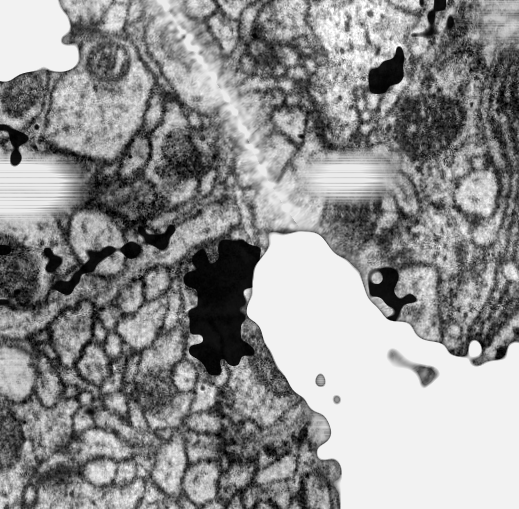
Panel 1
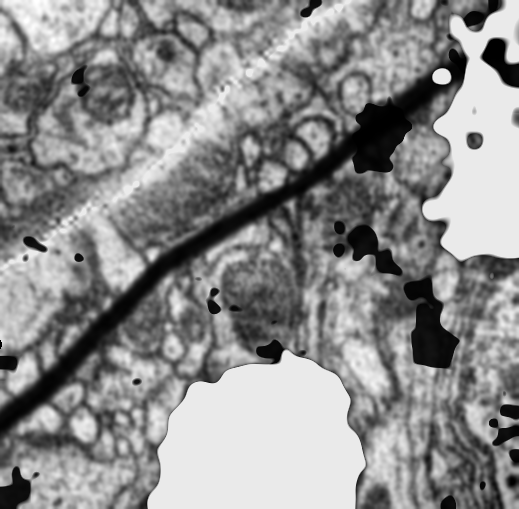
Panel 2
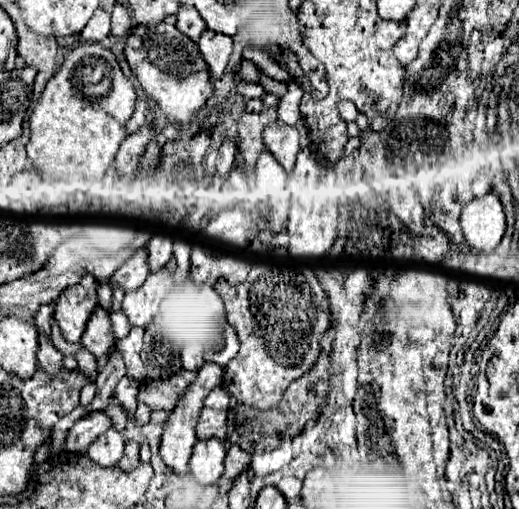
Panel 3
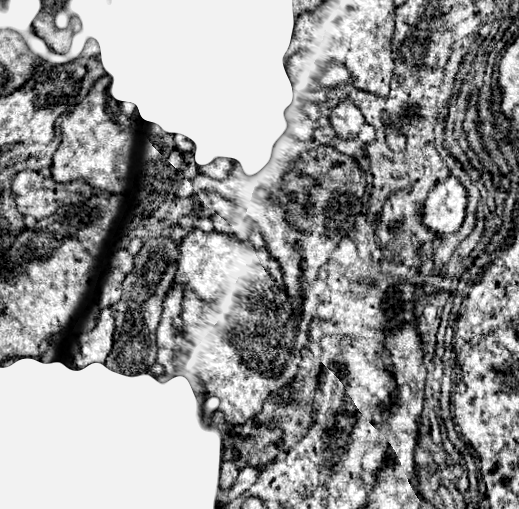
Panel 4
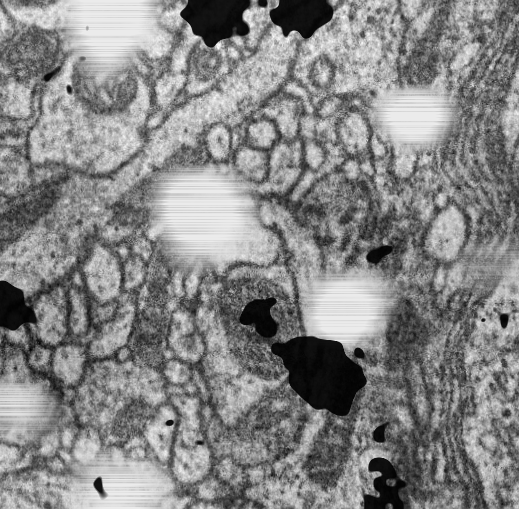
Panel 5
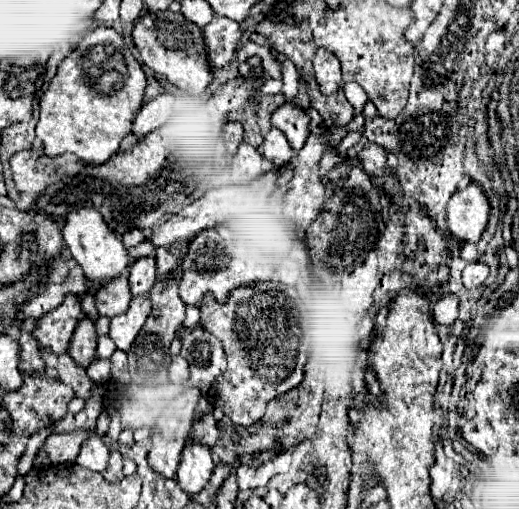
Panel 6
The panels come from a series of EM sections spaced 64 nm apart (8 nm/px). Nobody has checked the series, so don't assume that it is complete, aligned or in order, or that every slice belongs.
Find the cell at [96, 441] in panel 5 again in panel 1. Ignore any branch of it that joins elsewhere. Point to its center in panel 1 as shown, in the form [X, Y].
[101, 472]

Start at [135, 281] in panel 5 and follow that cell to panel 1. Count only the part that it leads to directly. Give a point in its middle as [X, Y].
[156, 282]

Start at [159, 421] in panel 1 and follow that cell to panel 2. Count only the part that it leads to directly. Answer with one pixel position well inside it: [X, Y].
[115, 377]

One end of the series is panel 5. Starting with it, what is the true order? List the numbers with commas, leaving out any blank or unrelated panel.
5, 4, 2, 6, 3, 1

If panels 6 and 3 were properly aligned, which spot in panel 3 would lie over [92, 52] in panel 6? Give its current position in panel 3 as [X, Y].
[80, 68]

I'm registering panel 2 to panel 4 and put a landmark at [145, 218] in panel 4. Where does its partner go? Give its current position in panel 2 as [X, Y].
[194, 218]

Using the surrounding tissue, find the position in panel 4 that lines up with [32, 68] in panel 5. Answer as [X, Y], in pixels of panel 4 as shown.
[59, 93]

